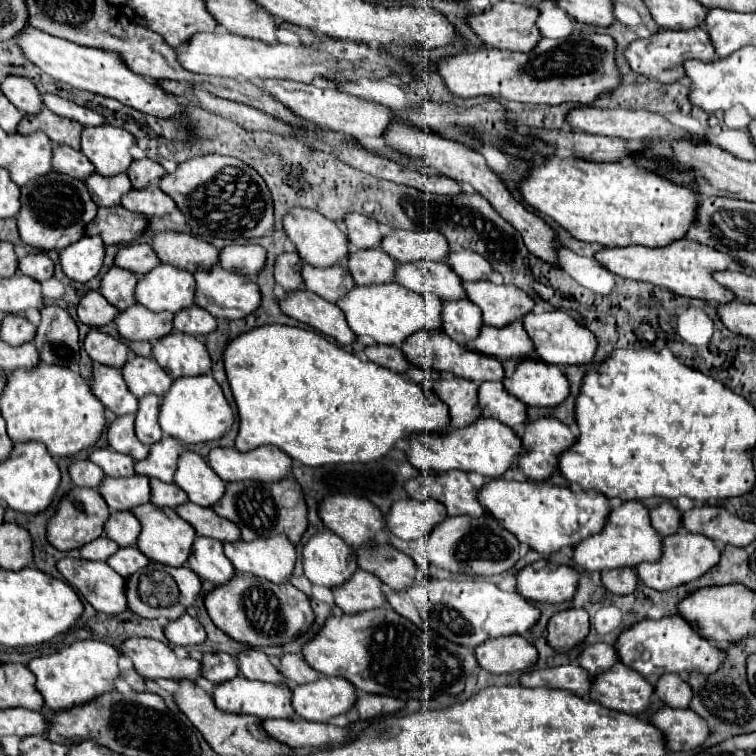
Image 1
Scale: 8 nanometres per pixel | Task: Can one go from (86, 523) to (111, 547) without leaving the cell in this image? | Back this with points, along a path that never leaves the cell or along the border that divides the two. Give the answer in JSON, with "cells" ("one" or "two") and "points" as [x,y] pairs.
{"cells":"two","points":[[79,550],[86,543],[91,543],[94,539],[98,539],[104,532]]}

